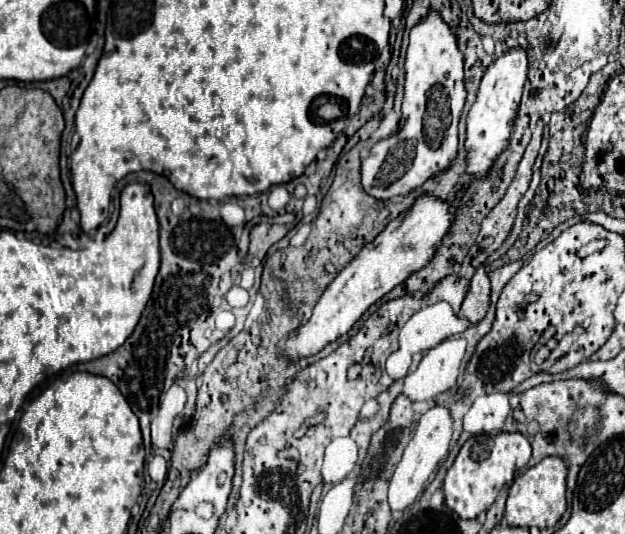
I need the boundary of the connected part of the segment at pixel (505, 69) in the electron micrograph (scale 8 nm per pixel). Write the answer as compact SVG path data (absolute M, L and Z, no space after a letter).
M514 47L504 51L502 57L498 57L484 73L480 81L480 89L476 95L474 105L470 107L466 125L466 151L468 151L468 173L474 177L484 175L492 161L502 153L506 147L506 141L512 131L512 123L516 119L516 111L520 105L522 97L522 87L526 81L526 71L528 71L528 59L524 49Z

